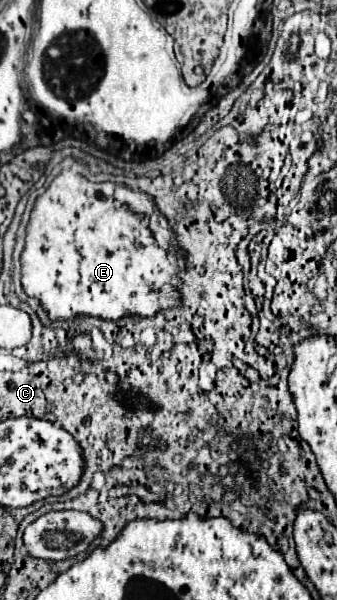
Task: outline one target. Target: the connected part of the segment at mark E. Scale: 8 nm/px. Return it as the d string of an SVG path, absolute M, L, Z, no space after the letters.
M65 169L35 203L27 225L27 243L21 255L21 283L27 295L41 301L51 319L71 319L83 313L117 321L125 315L151 317L159 309L179 305L177 287L181 283L179 273L183 269L183 259L157 245L147 229L147 217L133 215L125 205L115 203L113 187L115 183L91 183L79 173Z

